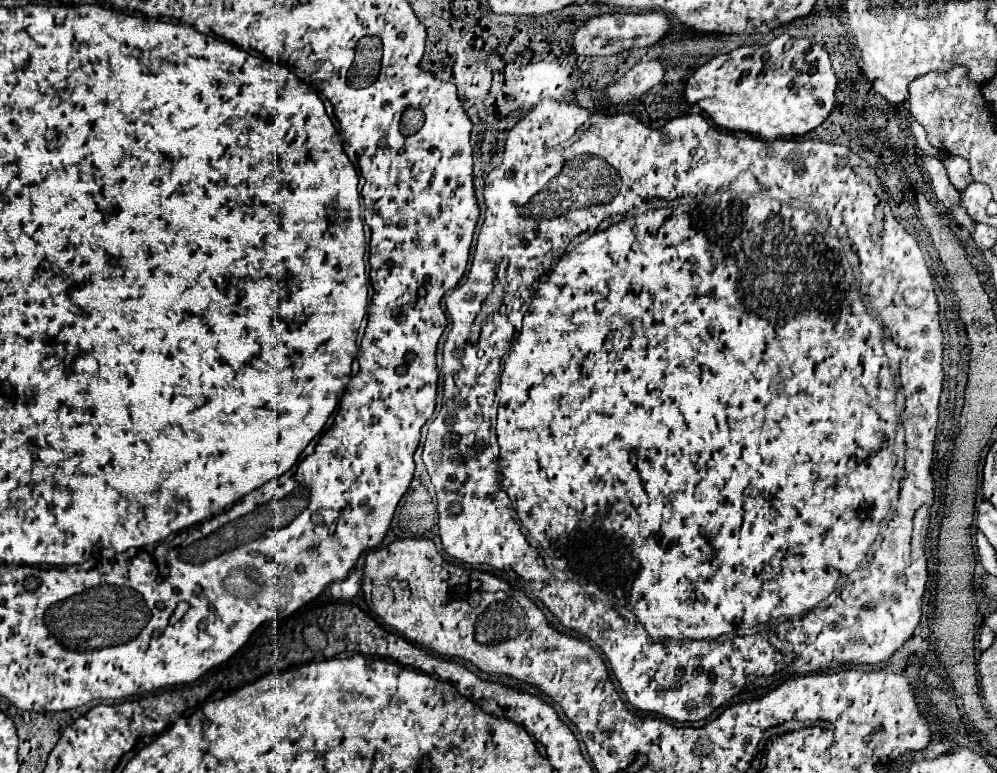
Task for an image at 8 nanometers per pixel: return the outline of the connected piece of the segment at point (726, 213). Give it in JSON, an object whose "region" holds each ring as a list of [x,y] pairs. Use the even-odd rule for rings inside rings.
{"region":[[[546,98],[546,100],[542,100],[542,102],[540,102],[540,104],[536,104],[536,106],[534,106],[534,108],[532,108],[532,110],[530,110],[530,112],[528,112],[528,114],[526,114],[526,116],[524,116],[524,118],[522,118],[522,120],[520,120],[520,122],[516,122],[516,124],[514,124],[514,126],[512,126],[512,130],[510,130],[510,132],[508,132],[508,138],[506,138],[506,148],[504,148],[504,160],[502,160],[502,166],[498,166],[498,168],[494,168],[494,170],[492,170],[492,172],[490,172],[490,174],[488,174],[488,178],[486,178],[486,186],[484,186],[484,200],[486,200],[486,218],[484,218],[484,224],[482,224],[482,228],[480,228],[480,234],[478,234],[478,242],[476,242],[476,250],[474,250],[474,258],[472,258],[472,266],[470,266],[470,272],[468,272],[468,276],[466,276],[466,280],[464,280],[464,282],[462,282],[462,284],[460,284],[460,288],[454,288],[454,290],[450,290],[450,292],[448,292],[448,296],[446,296],[446,310],[448,310],[448,314],[450,314],[450,318],[452,318],[452,330],[450,330],[450,334],[448,334],[448,338],[446,338],[446,344],[444,344],[444,352],[442,352],[442,356],[444,356],[444,360],[442,360],[442,374],[444,374],[444,398],[442,398],[442,410],[440,410],[440,412],[438,412],[438,416],[436,416],[436,420],[432,420],[432,424],[430,424],[430,428],[428,428],[428,436],[426,436],[426,444],[424,444],[424,454],[422,454],[422,458],[424,458],[424,466],[426,466],[426,470],[428,470],[428,474],[430,474],[430,480],[432,480],[432,484],[434,484],[434,488],[436,488],[436,496],[438,496],[438,527],[439,527],[439,536],[440,536],[440,540],[442,540],[442,548],[444,548],[444,552],[446,552],[446,554],[448,554],[448,556],[452,556],[452,558],[456,558],[456,560],[460,560],[460,562],[466,562],[466,564],[488,564],[488,566],[492,566],[492,568],[494,568],[494,569],[495,569],[495,570],[499,570],[499,571],[504,571],[504,580],[505,580],[505,581],[506,581],[506,582],[508,582],[508,583],[509,583],[509,584],[510,584],[510,585],[511,585],[511,586],[513,586],[513,587],[515,587],[515,588],[517,588],[517,589],[522,589],[522,592],[523,592],[523,591],[524,591],[524,592],[526,592],[526,595],[527,595],[527,594],[533,594],[533,596],[536,596],[536,598],[537,598],[537,599],[538,599],[538,600],[542,600],[542,602],[544,602],[544,606],[546,606],[546,608],[548,608],[548,610],[550,610],[550,612],[552,612],[552,614],[554,614],[554,616],[556,616],[556,618],[558,618],[558,620],[560,620],[560,624],[562,624],[562,626],[564,626],[564,628],[568,628],[568,630],[574,630],[574,632],[578,632],[578,634],[582,634],[582,636],[586,636],[586,638],[588,638],[588,640],[592,640],[592,642],[594,642],[594,644],[596,644],[596,646],[600,646],[600,650],[602,650],[602,652],[604,652],[604,656],[606,656],[606,658],[608,658],[608,662],[610,662],[610,666],[612,666],[612,670],[614,670],[614,676],[616,676],[616,678],[618,678],[618,682],[620,682],[620,688],[622,688],[622,692],[624,692],[624,694],[626,694],[626,698],[628,698],[628,702],[630,702],[630,704],[632,704],[632,708],[634,708],[634,710],[640,710],[640,712],[656,712],[656,714],[660,714],[660,716],[664,716],[664,718],[666,718],[666,719],[668,719],[668,720],[674,720],[674,722],[682,722],[682,724],[684,724],[684,722],[700,722],[700,720],[704,720],[704,718],[708,718],[708,716],[710,716],[710,714],[712,714],[712,712],[714,712],[714,710],[718,710],[718,708],[720,708],[720,706],[724,706],[724,704],[728,704],[728,702],[730,702],[730,700],[732,700],[732,698],[734,698],[734,696],[738,696],[738,694],[742,694],[742,692],[746,692],[746,690],[752,690],[752,688],[754,688],[754,680],[756,680],[756,678],[758,678],[758,676],[772,676],[772,674],[774,674],[774,672],[778,672],[778,670],[790,670],[790,672],[792,672],[792,674],[802,674],[802,672],[804,672],[804,674],[810,674],[810,673],[815,673],[815,672],[819,672],[819,671],[823,671],[823,670],[826,670],[826,668],[828,668],[828,666],[830,666],[830,664],[832,664],[832,662],[836,662],[836,664],[878,664],[878,662],[882,662],[882,660],[886,660],[886,658],[890,658],[890,656],[892,656],[892,654],[894,654],[894,652],[896,652],[896,650],[897,650],[897,649],[899,649],[899,648],[900,648],[900,647],[901,647],[901,646],[902,646],[902,645],[903,645],[903,644],[904,644],[904,642],[906,642],[906,640],[908,640],[908,638],[912,638],[912,634],[914,634],[914,630],[916,630],[916,626],[918,626],[918,624],[920,624],[920,616],[922,616],[922,596],[924,596],[924,592],[926,592],[926,582],[928,582],[928,568],[926,568],[926,560],[912,560],[912,558],[910,558],[910,540],[912,540],[912,530],[914,530],[914,514],[916,514],[916,510],[918,510],[918,508],[920,508],[920,506],[922,506],[922,504],[924,504],[924,502],[932,502],[932,500],[934,500],[934,478],[932,478],[932,470],[930,470],[930,466],[932,466],[932,454],[934,454],[934,438],[936,438],[936,428],[938,428],[938,404],[940,404],[940,394],[942,394],[942,382],[944,382],[944,366],[942,366],[942,354],[944,354],[944,342],[942,342],[942,328],[940,328],[940,318],[938,318],[938,298],[936,298],[936,292],[934,292],[934,286],[932,286],[932,276],[930,276],[930,272],[928,272],[928,266],[926,266],[926,262],[924,262],[924,256],[922,256],[922,250],[920,250],[920,246],[918,246],[918,242],[916,242],[916,240],[914,240],[914,238],[912,238],[912,236],[911,236],[911,235],[910,235],[910,234],[908,234],[908,233],[907,233],[907,231],[906,231],[906,230],[905,230],[905,229],[904,229],[904,228],[903,228],[903,227],[902,227],[902,226],[900,226],[900,222],[898,222],[898,220],[896,220],[896,218],[894,218],[894,214],[892,214],[892,212],[882,212],[882,216],[884,216],[884,220],[882,220],[882,222],[886,222],[886,232],[884,232],[884,230],[876,230],[876,228],[874,228],[874,226],[871,226],[871,225],[872,225],[872,223],[873,223],[873,222],[874,222],[874,220],[876,220],[876,214],[878,214],[878,212],[880,212],[880,208],[882,208],[882,210],[884,210],[884,204],[888,204],[888,194],[886,194],[886,190],[884,190],[884,184],[882,184],[882,182],[880,182],[880,178],[878,178],[878,176],[876,176],[876,172],[874,172],[874,170],[872,170],[872,168],[870,168],[870,166],[868,166],[868,164],[866,164],[866,162],[865,162],[865,161],[864,161],[864,160],[862,160],[862,158],[860,158],[860,156],[856,156],[856,154],[854,154],[854,152],[852,152],[852,150],[850,150],[850,148],[846,148],[846,146],[840,146],[840,144],[828,144],[828,142],[818,142],[818,140],[774,140],[774,142],[766,142],[766,140],[760,140],[760,138],[754,138],[754,136],[750,136],[750,134],[740,134],[740,132],[736,132],[736,134],[734,134],[734,132],[724,132],[724,130],[718,130],[718,128],[714,128],[714,126],[712,126],[712,124],[710,124],[710,122],[708,122],[708,120],[706,120],[706,118],[704,118],[704,116],[700,116],[700,114],[690,114],[690,116],[680,116],[680,118],[674,118],[674,120],[670,120],[670,122],[668,122],[668,124],[666,124],[666,126],[664,126],[664,128],[660,128],[660,130],[652,130],[652,128],[646,128],[646,126],[644,126],[644,124],[642,124],[642,122],[638,122],[638,120],[636,120],[636,118],[632,118],[632,116],[628,116],[628,114],[616,114],[616,116],[604,116],[604,114],[598,114],[598,112],[590,112],[590,110],[586,110],[586,108],[580,108],[580,106],[576,106],[576,104],[568,104],[568,102],[560,102],[560,100],[554,100],[554,98]],[[648,200],[660,200],[660,204],[662,204],[662,206],[660,206],[660,204],[658,204],[658,206],[656,206],[656,208],[648,208]],[[672,204],[692,204],[692,212],[676,212],[676,208],[672,208]],[[642,206],[646,206],[646,212],[644,212],[644,214],[638,214],[638,216],[628,216],[628,218],[624,218],[624,220],[620,220],[620,222],[616,222],[616,224],[610,224],[610,226],[608,226],[608,228],[606,228],[606,230],[598,230],[598,232],[594,232],[594,230],[596,230],[596,228],[598,228],[598,226],[600,226],[600,222],[602,222],[602,220],[606,220],[606,218],[610,218],[610,216],[614,216],[614,214],[630,214],[630,212],[632,212],[632,210],[636,210],[636,208],[642,208]],[[582,232],[594,232],[594,234],[592,234],[592,236],[590,236],[590,238],[588,238],[588,240],[584,240],[584,242],[582,242],[582,244],[578,244],[578,246],[574,246],[574,248],[572,248],[572,250],[570,250],[570,252],[568,252],[568,254],[566,254],[566,256],[564,256],[564,252],[566,252],[566,248],[568,248],[568,244],[570,244],[570,242],[572,242],[572,240],[574,240],[574,238],[578,238],[578,236],[580,236],[580,234],[582,234]],[[504,260],[506,260],[506,272],[504,272],[504,274],[506,274],[506,276],[504,276],[504,280],[506,280],[506,286],[504,286],[504,288],[502,288],[502,294],[504,294],[504,296],[502,296],[502,302],[500,302],[500,300],[498,300],[498,298],[494,298],[494,288],[496,288],[496,286],[498,286],[498,282],[500,282],[500,280],[498,280],[498,270],[500,270],[500,264],[502,264],[502,262],[504,262]],[[546,272],[548,272],[548,276],[546,276],[546,280],[544,280],[544,282],[540,282],[540,286],[538,286],[538,290],[536,290],[536,296],[534,296],[534,288],[532,288],[532,286],[524,286],[524,284],[522,284],[522,282],[520,282],[520,278],[542,278],[542,274],[546,274]],[[860,278],[862,278],[862,286],[864,286],[864,290],[862,290],[862,292],[864,292],[864,294],[866,294],[866,296],[868,296],[868,304],[870,304],[870,310],[874,310],[874,312],[876,312],[876,316],[878,316],[878,318],[880,318],[880,320],[882,320],[882,324],[884,324],[884,326],[886,326],[886,332],[888,332],[888,334],[890,334],[890,336],[892,336],[892,338],[894,338],[894,340],[896,340],[896,342],[910,342],[910,354],[908,354],[908,356],[906,356],[906,360],[902,360],[902,364],[900,364],[900,384],[902,384],[902,388],[900,388],[900,390],[904,390],[904,392],[906,392],[906,410],[904,410],[904,412],[902,412],[902,424],[904,424],[904,428],[906,428],[906,442],[904,442],[904,444],[906,444],[906,466],[904,466],[904,476],[902,476],[902,488],[900,488],[900,496],[898,496],[898,490],[896,490],[896,486],[894,486],[894,470],[896,470],[896,462],[898,462],[898,458],[896,458],[896,454],[894,454],[894,438],[896,438],[896,430],[898,430],[898,424],[900,424],[900,426],[902,426],[902,424],[901,424],[901,423],[900,423],[900,414],[901,414],[901,410],[898,410],[898,409],[897,409],[897,408],[896,408],[896,392],[898,392],[898,386],[896,386],[896,380],[894,380],[894,374],[892,374],[892,372],[890,372],[890,362],[888,362],[888,358],[886,358],[886,352],[884,352],[884,344],[882,344],[882,340],[884,340],[884,328],[882,328],[882,324],[880,324],[880,322],[878,322],[878,320],[876,320],[876,318],[874,318],[874,316],[872,316],[872,314],[870,314],[870,312],[868,312],[868,308],[866,308],[866,302],[864,302],[864,294],[862,294],[862,292],[860,292],[860,286],[858,286],[858,282],[860,282]],[[528,290],[530,290],[530,300],[532,300],[532,296],[534,296],[534,300],[532,300],[532,304],[530,304],[530,308],[528,308],[528,312],[526,312],[526,306],[528,306]],[[510,312],[526,312],[526,314],[524,314],[524,326],[522,326],[522,330],[520,330],[520,334],[518,334],[518,338],[516,338],[516,342],[514,342],[514,344],[512,344],[512,338],[514,338],[514,332],[516,332],[516,330],[514,330],[514,326],[512,326],[512,322],[510,322],[510,318],[508,318],[508,314],[510,314]],[[498,382],[500,382],[500,394],[498,394],[498,396],[500,396],[500,406],[498,406],[498,404],[496,404],[496,388],[498,388]],[[496,408],[498,408],[498,426],[496,426],[496,434],[494,434],[494,428],[492,428],[492,416],[496,416]],[[896,496],[898,496],[898,500],[896,500],[896,502],[894,502],[894,506],[896,506],[896,510],[894,510],[894,518],[892,518],[892,520],[890,520],[890,522],[888,522],[888,528],[886,528],[886,532],[884,532],[884,540],[882,540],[882,544],[880,544],[880,548],[878,548],[878,550],[876,550],[876,552],[874,552],[874,556],[872,556],[872,558],[870,558],[870,560],[868,560],[868,576],[866,576],[866,578],[864,578],[864,580],[858,580],[858,582],[854,582],[854,584],[850,584],[850,586],[848,586],[848,588],[844,588],[844,590],[842,590],[842,592],[840,592],[840,598],[838,598],[838,600],[836,600],[836,602],[834,602],[834,604],[832,604],[832,606],[828,606],[828,608],[820,608],[820,610],[814,610],[814,608],[816,608],[816,606],[818,606],[818,604],[820,604],[820,602],[824,602],[824,600],[826,600],[826,598],[828,598],[828,596],[830,596],[830,594],[832,594],[832,592],[834,592],[834,588],[836,588],[836,582],[838,582],[838,578],[840,578],[840,576],[846,576],[846,574],[852,574],[852,572],[854,572],[854,570],[858,570],[858,568],[860,568],[860,566],[862,566],[862,564],[864,564],[864,558],[866,558],[866,554],[868,554],[868,550],[870,550],[870,546],[872,546],[872,542],[874,542],[874,540],[876,540],[876,536],[878,536],[878,534],[880,534],[880,522],[884,522],[884,520],[886,520],[886,518],[888,518],[888,514],[890,514],[890,510],[892,510],[892,508],[890,508],[890,504],[892,504],[892,498],[896,498]],[[537,550],[540,550],[540,552],[542,552],[542,554],[546,554],[546,556],[550,556],[550,558],[564,558],[564,560],[566,560],[566,562],[568,562],[568,566],[566,566],[566,574],[568,574],[568,578],[570,578],[570,580],[574,580],[574,582],[578,582],[578,584],[580,584],[580,586],[582,586],[582,588],[584,588],[584,590],[586,590],[586,594],[590,594],[590,596],[592,596],[592,598],[594,598],[594,600],[602,600],[602,602],[606,602],[606,604],[602,604],[602,602],[594,602],[594,600],[590,600],[590,598],[588,598],[588,596],[586,596],[586,598],[580,598],[580,596],[572,596],[572,592],[570,592],[570,590],[566,590],[566,588],[564,588],[564,584],[562,584],[562,582],[560,582],[560,580],[556,580],[556,578],[554,578],[554,576],[552,576],[552,574],[550,574],[550,572],[548,572],[548,570],[547,570],[547,569],[546,569],[546,566],[544,566],[544,560],[542,560],[542,557],[541,557],[541,556],[540,556],[540,555],[539,555],[539,553],[538,553],[538,551],[537,551]],[[608,604],[612,604],[612,606],[624,606],[624,608],[628,608],[628,610],[630,610],[630,612],[632,612],[632,614],[630,614],[630,612],[626,612],[626,610],[624,610],[624,612],[622,612],[622,610],[616,610],[616,608],[612,608],[612,606],[608,606]],[[788,616],[798,616],[798,618],[792,618],[792,622],[784,622],[784,624],[782,624],[782,626],[778,626],[778,628],[776,628],[776,634],[774,634],[774,636],[772,636],[772,634],[768,634],[768,632],[760,632],[760,634],[750,634],[750,636],[743,636],[743,632],[744,632],[744,630],[748,630],[748,628],[754,628],[754,626],[758,626],[758,624],[766,624],[766,625],[768,625],[768,624],[771,624],[771,623],[774,623],[774,624],[776,624],[776,623],[779,623],[779,624],[780,624],[780,619],[781,619],[781,618],[786,618],[786,620],[788,620],[788,619],[789,619],[789,618],[788,618]],[[642,626],[644,626],[644,628],[646,628],[646,632],[648,632],[648,634],[650,634],[650,636],[652,636],[652,638],[654,638],[654,640],[656,640],[656,642],[654,642],[654,640],[648,640],[648,638],[644,638],[644,640],[642,640]],[[724,634],[734,634],[734,635],[736,635],[736,638],[728,638],[728,640],[716,640],[716,638],[720,638],[720,636],[724,636]]]}

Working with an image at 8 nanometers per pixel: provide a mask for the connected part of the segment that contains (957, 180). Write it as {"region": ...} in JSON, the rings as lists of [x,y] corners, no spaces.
{"region":[[[944,156],[944,166],[948,170],[948,178],[952,182],[952,186],[956,190],[962,190],[966,188],[968,184],[972,184],[972,176],[970,176],[970,164],[968,160],[960,158],[960,156]]]}

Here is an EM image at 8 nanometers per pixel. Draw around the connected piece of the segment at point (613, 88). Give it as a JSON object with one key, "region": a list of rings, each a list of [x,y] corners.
{"region":[[[660,60],[640,62],[630,72],[626,72],[622,80],[618,80],[616,84],[610,84],[606,88],[606,94],[612,102],[626,102],[626,100],[638,98],[646,90],[656,86],[664,78],[664,74],[666,74],[666,66]]]}

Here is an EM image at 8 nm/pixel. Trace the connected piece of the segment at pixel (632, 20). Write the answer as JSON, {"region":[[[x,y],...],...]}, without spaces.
{"region":[[[642,12],[642,14],[602,14],[590,18],[574,36],[574,50],[580,56],[608,56],[622,50],[644,48],[660,42],[672,30],[672,22],[664,12]]]}

